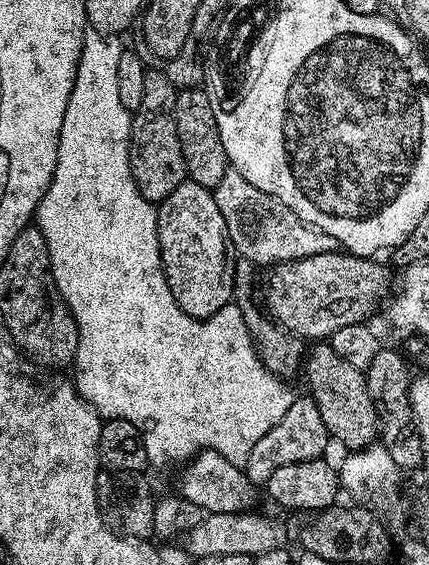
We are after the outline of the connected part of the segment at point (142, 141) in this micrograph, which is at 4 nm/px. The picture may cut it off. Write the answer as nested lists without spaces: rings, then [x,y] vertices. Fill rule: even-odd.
[[[153,96],[144,98],[141,107],[132,115],[129,167],[139,192],[154,204],[164,203],[171,192],[186,181],[185,157],[177,139],[175,124],[168,113],[160,114],[157,111],[157,102]]]

